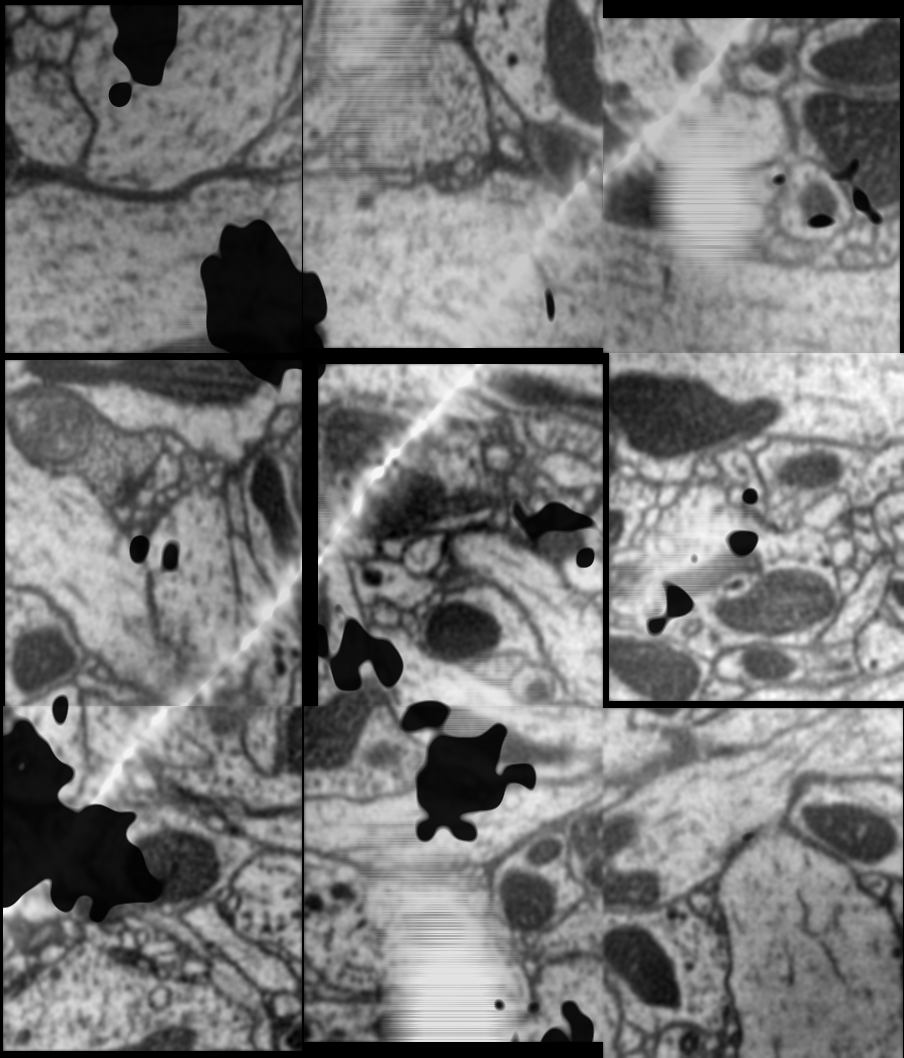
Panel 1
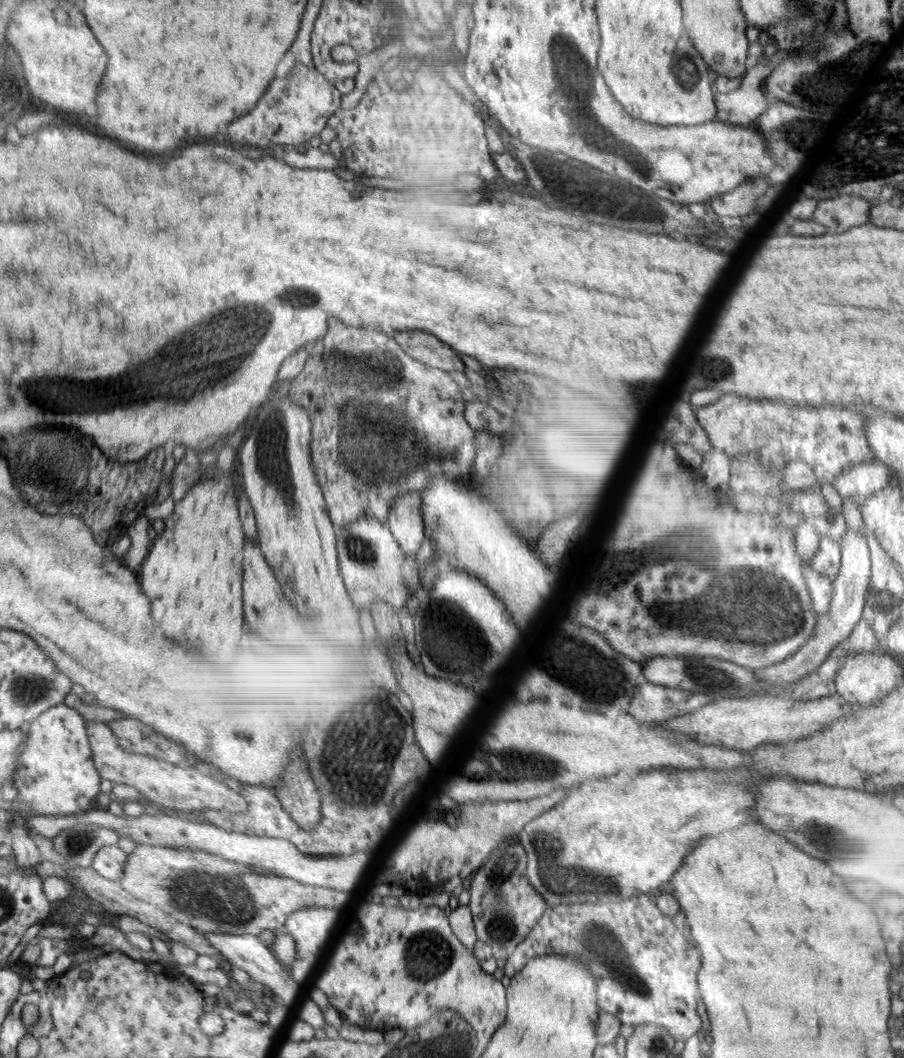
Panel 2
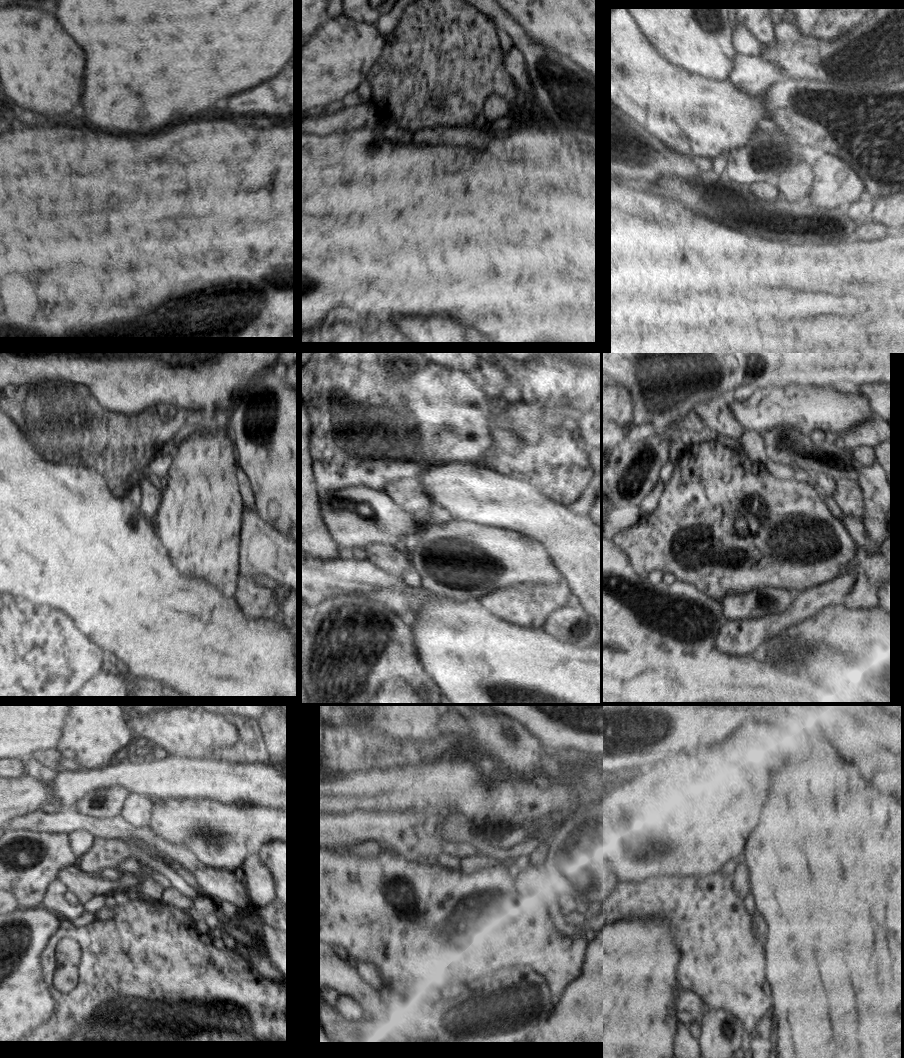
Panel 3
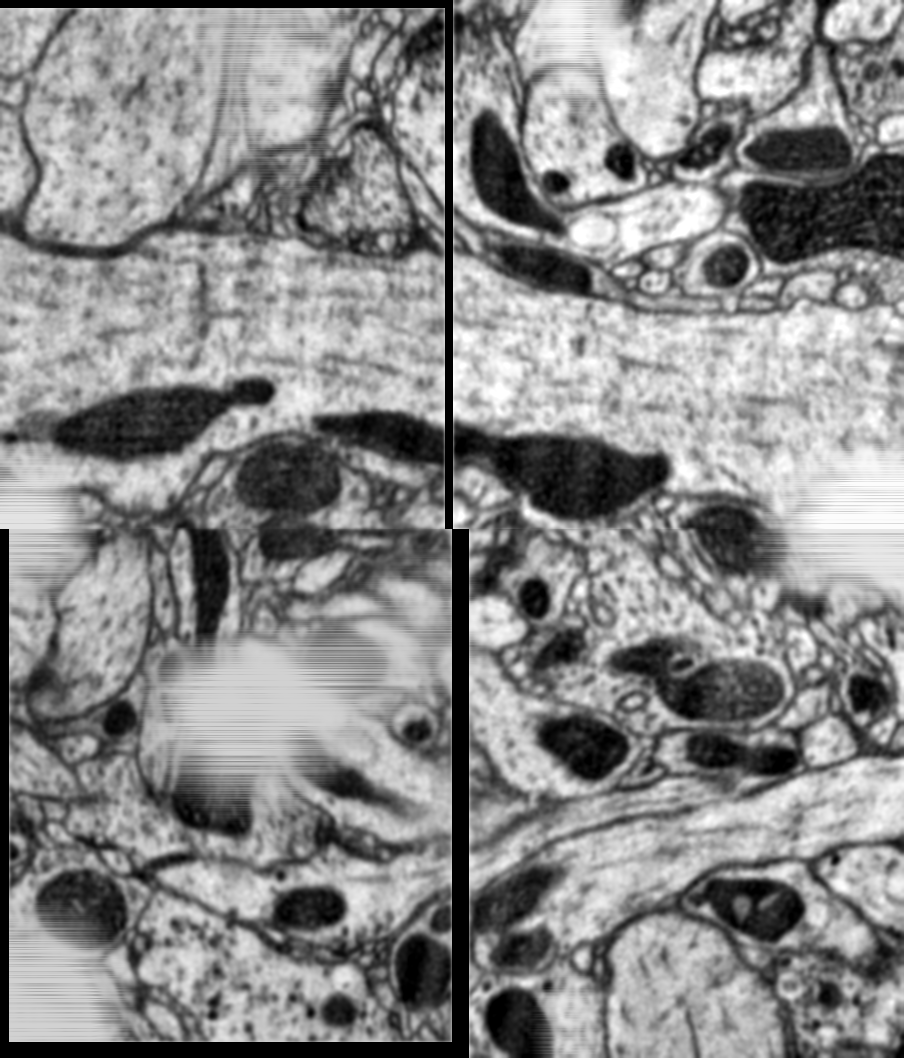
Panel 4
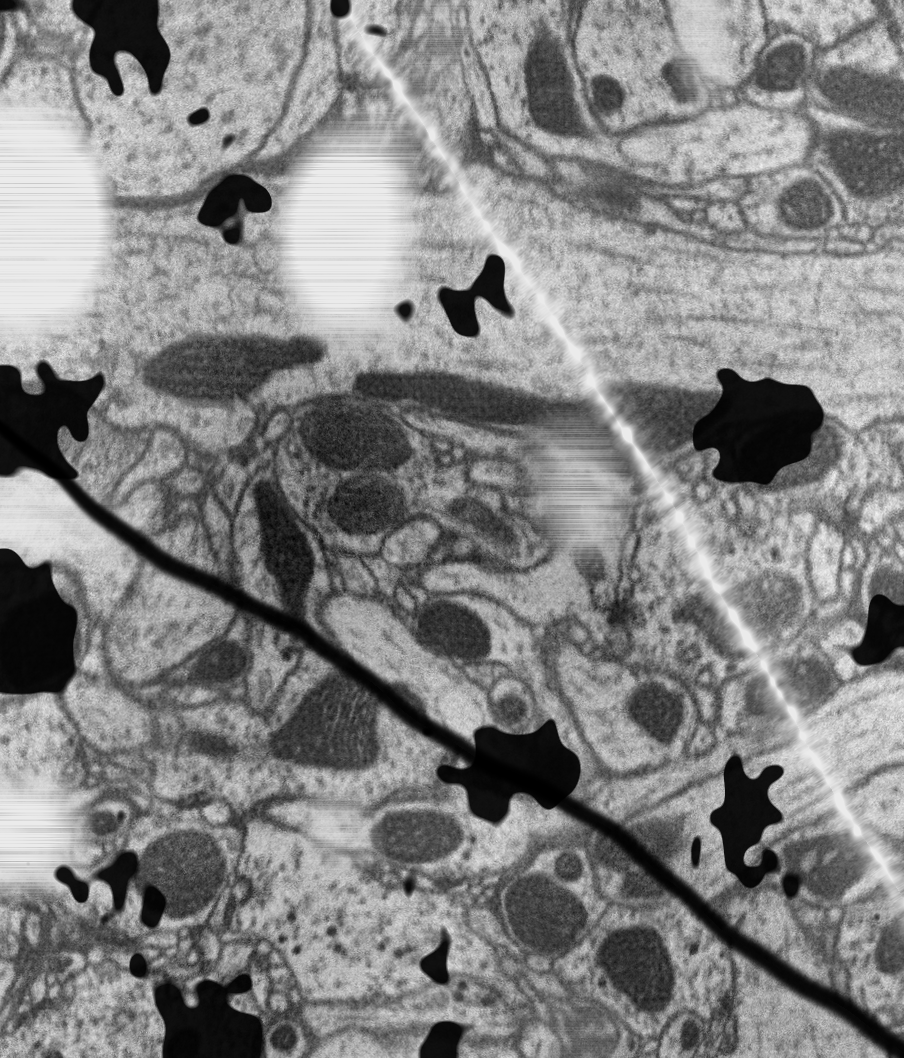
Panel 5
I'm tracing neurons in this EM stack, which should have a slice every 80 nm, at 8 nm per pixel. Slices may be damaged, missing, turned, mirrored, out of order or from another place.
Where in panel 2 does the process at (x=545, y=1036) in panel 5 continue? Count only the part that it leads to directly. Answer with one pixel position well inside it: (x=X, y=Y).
(x=381, y=967)

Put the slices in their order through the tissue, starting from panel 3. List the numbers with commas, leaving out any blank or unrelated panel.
3, 2, 1, 4, 5

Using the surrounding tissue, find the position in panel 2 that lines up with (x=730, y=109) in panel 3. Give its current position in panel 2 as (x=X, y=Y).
(x=712, y=151)

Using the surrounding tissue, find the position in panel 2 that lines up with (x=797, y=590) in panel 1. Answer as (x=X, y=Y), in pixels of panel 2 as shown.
(x=753, y=595)

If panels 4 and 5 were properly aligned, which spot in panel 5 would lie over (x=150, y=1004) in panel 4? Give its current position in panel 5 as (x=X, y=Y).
(x=250, y=953)

